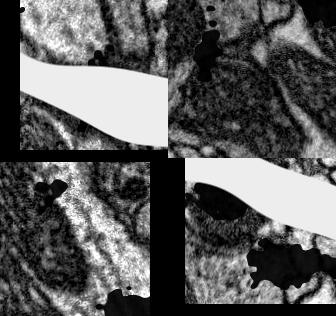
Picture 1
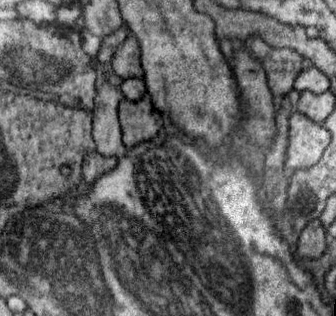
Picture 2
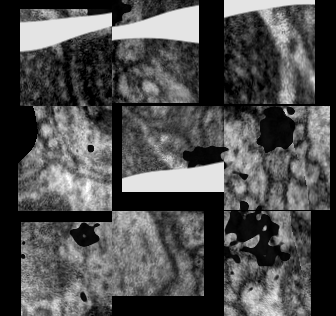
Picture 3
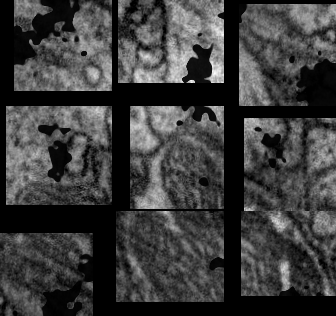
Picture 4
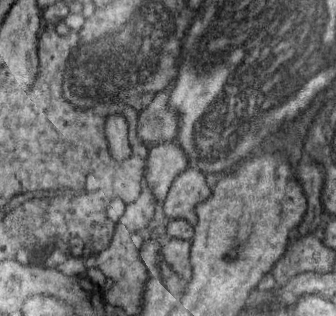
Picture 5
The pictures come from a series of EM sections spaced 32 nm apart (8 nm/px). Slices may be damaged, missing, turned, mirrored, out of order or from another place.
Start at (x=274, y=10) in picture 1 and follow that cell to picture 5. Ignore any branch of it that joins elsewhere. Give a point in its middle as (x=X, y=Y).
(x=157, y=123)

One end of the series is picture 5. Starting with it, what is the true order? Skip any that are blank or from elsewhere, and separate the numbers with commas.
5, 4, 3, 2, 1

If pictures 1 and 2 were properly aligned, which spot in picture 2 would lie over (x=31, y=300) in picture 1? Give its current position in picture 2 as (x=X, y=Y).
(x=194, y=305)

